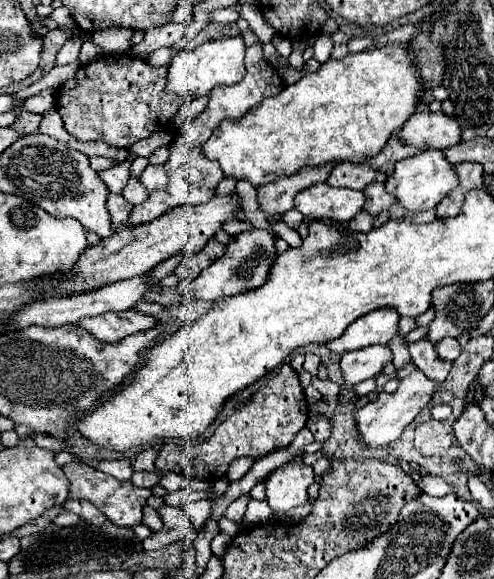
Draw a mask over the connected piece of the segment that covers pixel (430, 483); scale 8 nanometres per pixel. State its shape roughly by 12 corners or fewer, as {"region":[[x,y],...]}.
{"region":[[433,474],[421,476],[419,488],[429,496],[453,492],[445,480]]}

